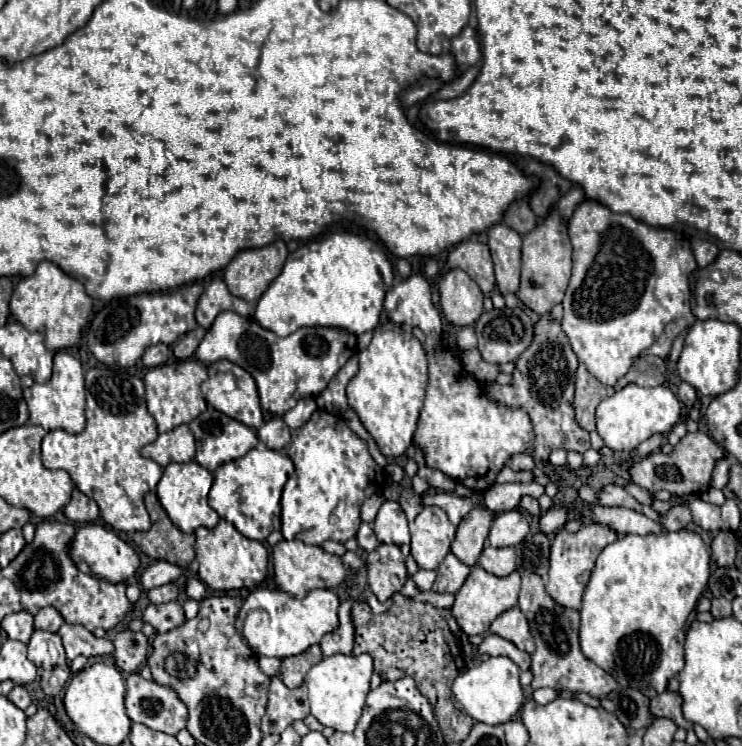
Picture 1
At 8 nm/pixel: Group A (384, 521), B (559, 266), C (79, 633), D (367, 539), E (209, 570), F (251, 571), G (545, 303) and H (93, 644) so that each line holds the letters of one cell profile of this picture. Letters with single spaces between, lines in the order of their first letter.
A
B G
C H
D
E F

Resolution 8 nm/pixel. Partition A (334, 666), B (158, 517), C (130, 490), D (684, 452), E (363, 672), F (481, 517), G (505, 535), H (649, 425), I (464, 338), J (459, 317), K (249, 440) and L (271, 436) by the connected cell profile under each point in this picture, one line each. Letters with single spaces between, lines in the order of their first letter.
A E
B
C
D
F
G
H
I
J
K
L

